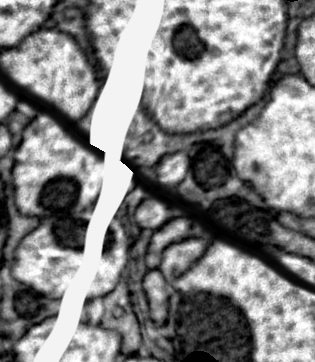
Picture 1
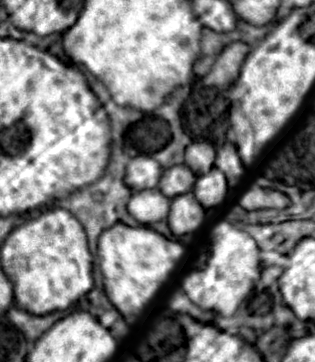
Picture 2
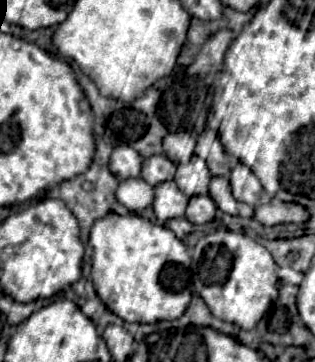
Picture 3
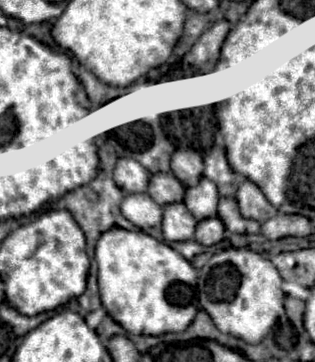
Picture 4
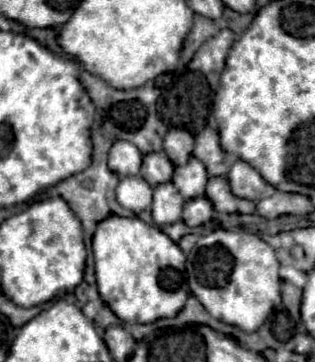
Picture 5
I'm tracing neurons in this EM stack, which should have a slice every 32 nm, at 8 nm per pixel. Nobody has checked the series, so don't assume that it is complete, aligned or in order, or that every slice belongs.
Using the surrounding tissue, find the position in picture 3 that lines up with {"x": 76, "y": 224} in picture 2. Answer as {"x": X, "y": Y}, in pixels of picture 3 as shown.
{"x": 67, "y": 215}

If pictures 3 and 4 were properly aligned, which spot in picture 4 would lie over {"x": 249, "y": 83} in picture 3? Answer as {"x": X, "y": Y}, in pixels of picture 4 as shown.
{"x": 254, "y": 96}

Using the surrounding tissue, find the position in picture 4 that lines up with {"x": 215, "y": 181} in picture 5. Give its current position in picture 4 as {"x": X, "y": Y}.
{"x": 225, "y": 201}

